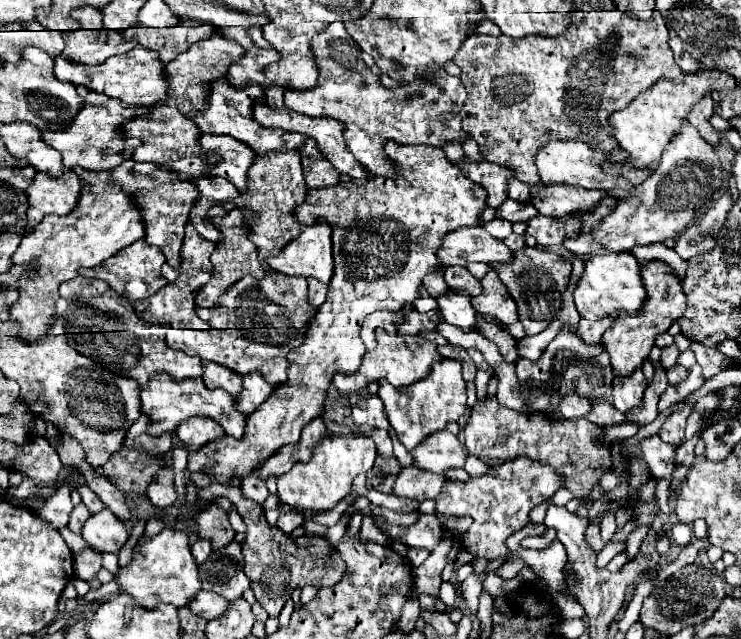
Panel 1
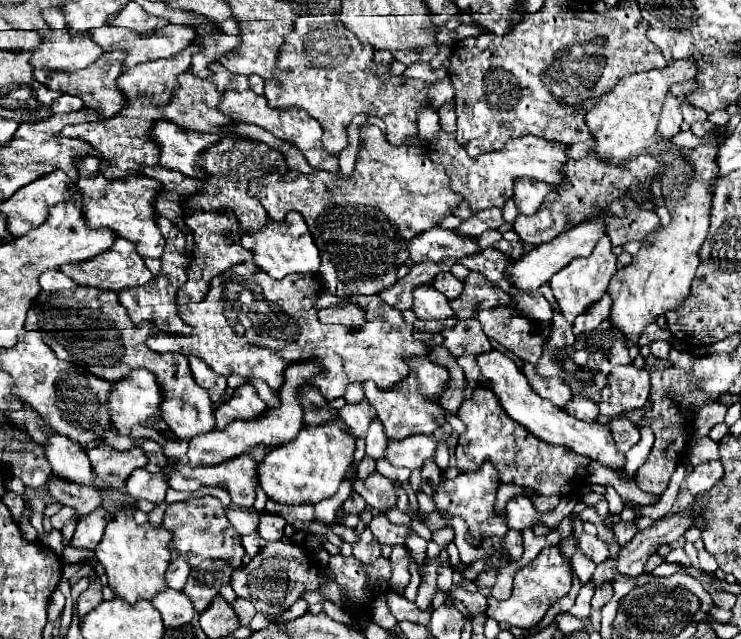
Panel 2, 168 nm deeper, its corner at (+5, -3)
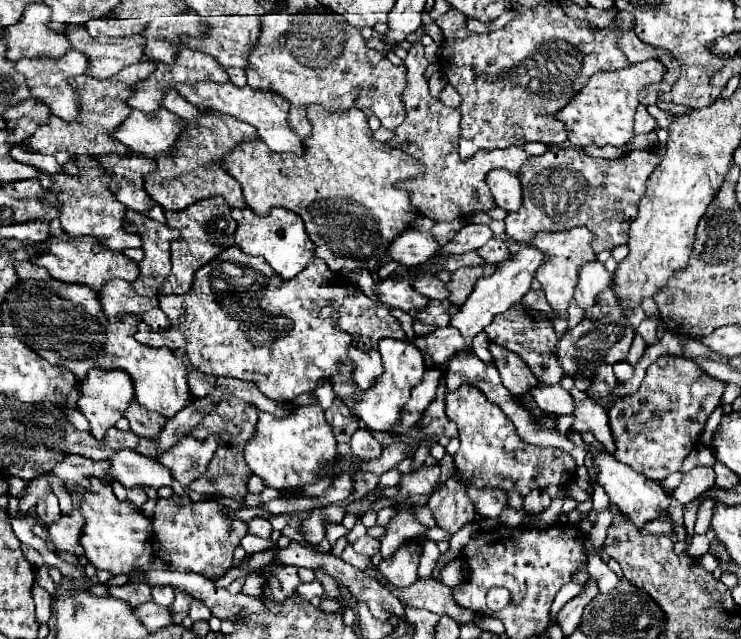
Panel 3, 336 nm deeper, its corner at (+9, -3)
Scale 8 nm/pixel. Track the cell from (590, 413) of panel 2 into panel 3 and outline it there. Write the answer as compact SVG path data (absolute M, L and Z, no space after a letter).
M538 384L538 388L532 394L534 402L538 404L540 410L550 412L550 414L572 414L574 412L574 398L570 392L566 392L560 384L548 386L548 384Z

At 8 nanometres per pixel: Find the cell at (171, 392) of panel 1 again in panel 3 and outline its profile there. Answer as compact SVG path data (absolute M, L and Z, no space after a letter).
M92 368L92 370L88 370L88 376L80 382L80 388L82 388L82 398L78 400L80 412L90 420L90 426L92 426L90 432L98 440L104 440L106 430L110 430L122 418L124 410L136 398L136 394L134 394L134 382L132 382L130 374L124 372L124 370L118 370L118 368L114 368L114 370Z

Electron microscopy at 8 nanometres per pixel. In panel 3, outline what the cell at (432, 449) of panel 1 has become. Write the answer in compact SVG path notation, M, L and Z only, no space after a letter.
M358 428L350 440L352 452L354 456L358 456L360 460L376 460L382 454L382 444L366 430L366 428Z

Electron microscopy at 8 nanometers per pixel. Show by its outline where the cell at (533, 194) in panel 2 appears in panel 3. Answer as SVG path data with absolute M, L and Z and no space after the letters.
M492 170L486 176L486 182L500 208L506 212L516 212L522 206L522 184L518 176L508 170Z

